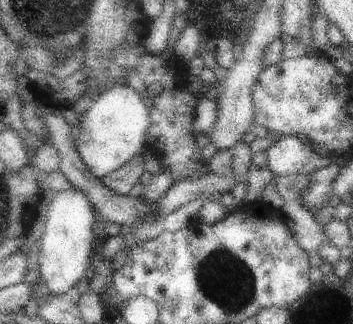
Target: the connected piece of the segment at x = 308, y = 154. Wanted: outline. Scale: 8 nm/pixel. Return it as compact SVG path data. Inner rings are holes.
M298 136L276 137L276 140L266 150L266 158L269 158L270 172L278 176L309 175L319 166L325 166L327 163L322 161L312 148L302 143Z

